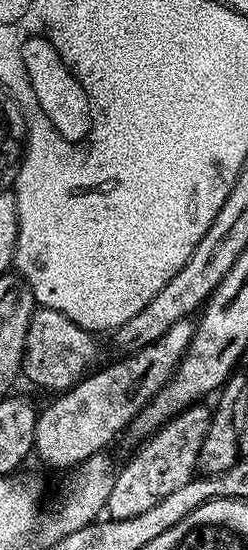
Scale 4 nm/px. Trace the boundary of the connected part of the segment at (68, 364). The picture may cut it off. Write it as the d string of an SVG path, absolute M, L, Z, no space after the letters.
M36 309L27 333L22 377L36 382L45 390L62 392L71 389L96 365L95 342L91 338L94 338L92 331L83 330L77 324L73 324L69 316L56 310Z

